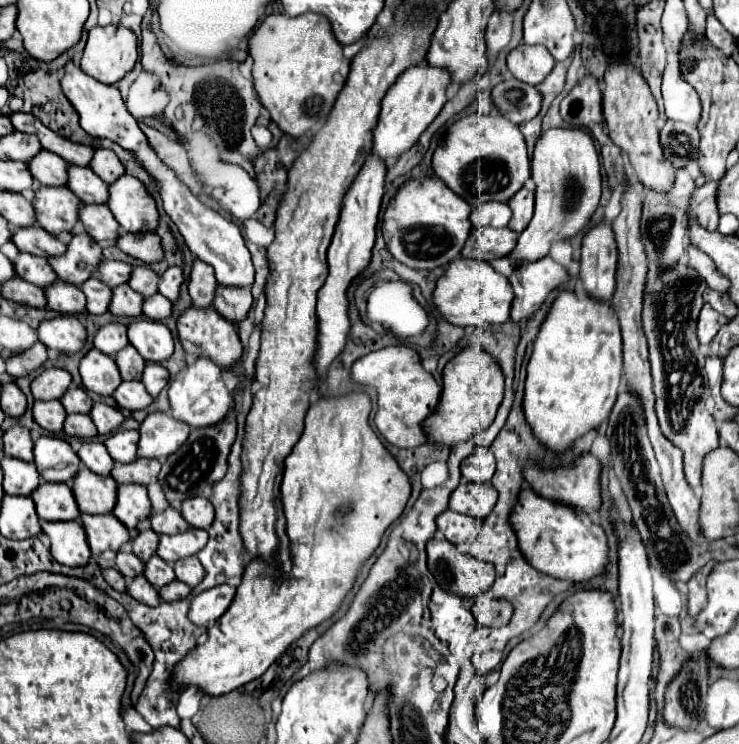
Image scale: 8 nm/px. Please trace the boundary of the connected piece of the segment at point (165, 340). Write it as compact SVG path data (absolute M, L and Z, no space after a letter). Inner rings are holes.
M137 318L129 324L129 342L147 362L163 362L173 354L173 336L163 322Z

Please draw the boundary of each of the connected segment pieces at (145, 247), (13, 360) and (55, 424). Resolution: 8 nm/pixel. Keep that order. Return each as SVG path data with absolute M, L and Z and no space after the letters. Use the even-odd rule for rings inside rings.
M145 232L145 234L123 234L117 240L117 246L125 254L129 254L129 256L145 262L145 264L155 264L155 262L163 260L161 240L153 232Z
M37 342L33 348L17 354L17 356L11 356L7 360L7 372L15 378L27 376L29 372L41 368L45 362L47 362L47 348L41 342Z
M49 400L49 402L35 402L33 406L33 418L35 422L45 428L47 432L61 432L63 422L65 422L65 408L61 406L59 400Z

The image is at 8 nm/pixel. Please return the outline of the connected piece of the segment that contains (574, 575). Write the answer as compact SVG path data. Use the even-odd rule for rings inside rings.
M521 490L517 506L511 514L513 530L517 530L517 542L523 556L533 568L561 580L589 580L603 572L607 564L607 536L603 528L587 514L573 510L571 506L561 506L561 502L549 502L541 498L535 490Z

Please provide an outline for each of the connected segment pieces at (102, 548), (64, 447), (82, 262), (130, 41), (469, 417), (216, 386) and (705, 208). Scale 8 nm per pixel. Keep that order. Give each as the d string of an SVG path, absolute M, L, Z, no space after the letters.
M81 514L81 522L85 526L87 542L91 546L93 556L99 556L107 550L119 552L121 546L131 540L129 530L113 514L103 514L103 516Z
M41 436L35 442L35 466L45 482L71 482L81 466L73 448L55 436Z
M75 234L71 244L67 246L67 252L63 256L49 258L49 264L61 280L81 286L95 274L101 260L103 250L93 238L87 234Z
M111 24L89 30L81 70L103 84L119 82L137 62L137 36L129 28Z
M469 342L469 346L455 354L443 370L441 402L437 406L437 412L425 422L429 440L455 446L457 442L473 438L479 430L487 428L493 422L495 412L503 400L503 388L505 376L499 362L489 352L485 352L479 342Z
M197 358L185 370L177 374L175 380L169 384L169 402L173 418L189 424L191 428L205 428L215 426L219 420L225 420L227 414L233 410L233 394L227 390L223 378L223 370L215 366L209 358Z
M705 182L693 196L687 216L695 218L703 228L717 230L719 214L717 214L717 182Z

